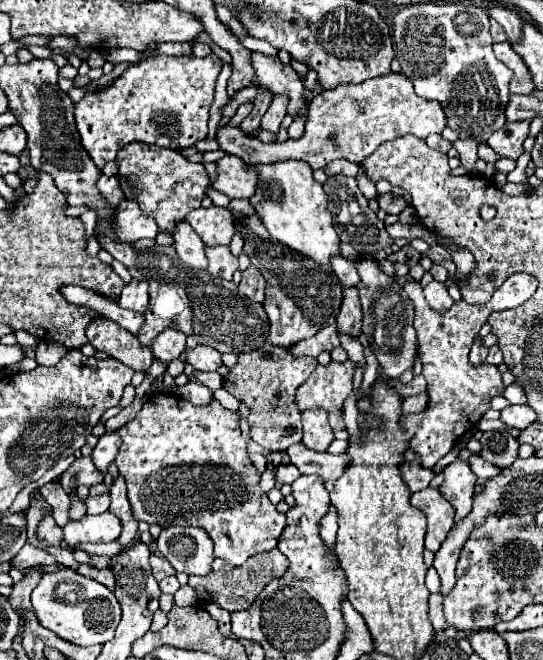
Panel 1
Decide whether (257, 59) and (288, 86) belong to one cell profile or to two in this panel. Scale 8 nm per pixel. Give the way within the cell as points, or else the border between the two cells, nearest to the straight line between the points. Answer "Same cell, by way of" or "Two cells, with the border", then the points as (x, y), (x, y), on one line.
Same cell, by way of (273, 71)

